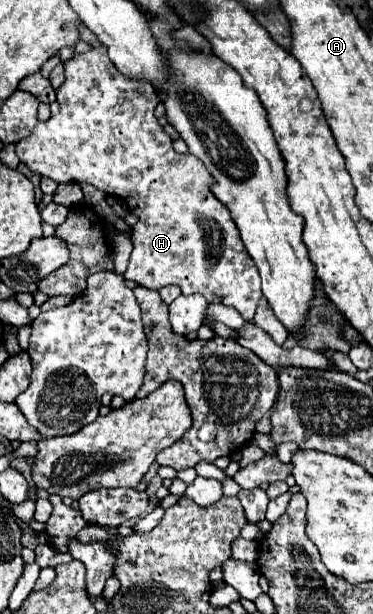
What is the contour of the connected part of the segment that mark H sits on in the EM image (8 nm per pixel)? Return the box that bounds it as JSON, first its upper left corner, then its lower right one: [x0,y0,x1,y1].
[16,45,262,321]

